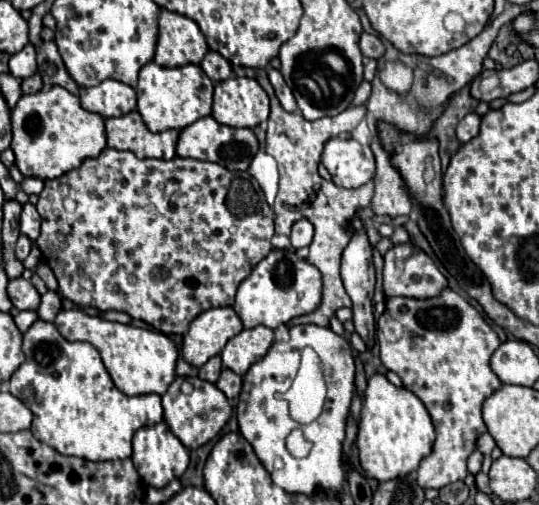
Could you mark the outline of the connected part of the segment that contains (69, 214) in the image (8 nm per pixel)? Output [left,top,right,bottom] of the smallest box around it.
[36,149,274,335]

